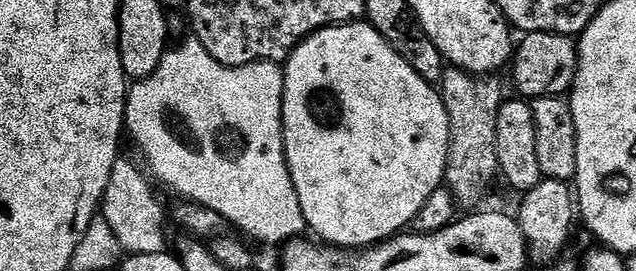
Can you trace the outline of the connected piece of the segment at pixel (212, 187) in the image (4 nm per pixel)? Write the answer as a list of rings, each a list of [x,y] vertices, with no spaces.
[[[193,35],[187,36],[187,41],[182,41],[178,46],[167,48],[166,53],[160,59],[160,67],[151,77],[146,77],[143,81],[134,81],[129,86],[126,95],[126,124],[124,126],[128,137],[131,137],[136,144],[142,148],[142,153],[146,156],[146,161],[154,165],[158,161],[158,113],[171,113],[174,117],[179,117],[186,124],[188,132],[194,136],[194,153],[189,153],[186,149],[178,149],[174,153],[174,162],[171,165],[162,165],[158,169],[158,177],[170,189],[175,189],[182,199],[187,202],[194,202],[211,208],[224,217],[234,229],[243,229],[250,237],[255,237],[258,241],[263,241],[266,245],[278,245],[301,238],[307,232],[308,226],[304,215],[300,211],[300,199],[296,195],[296,187],[290,178],[290,168],[286,166],[286,148],[282,142],[282,96],[284,95],[284,79],[286,74],[281,64],[273,61],[258,61],[255,65],[241,65],[232,67],[231,65],[221,65],[200,43],[200,39]]]

